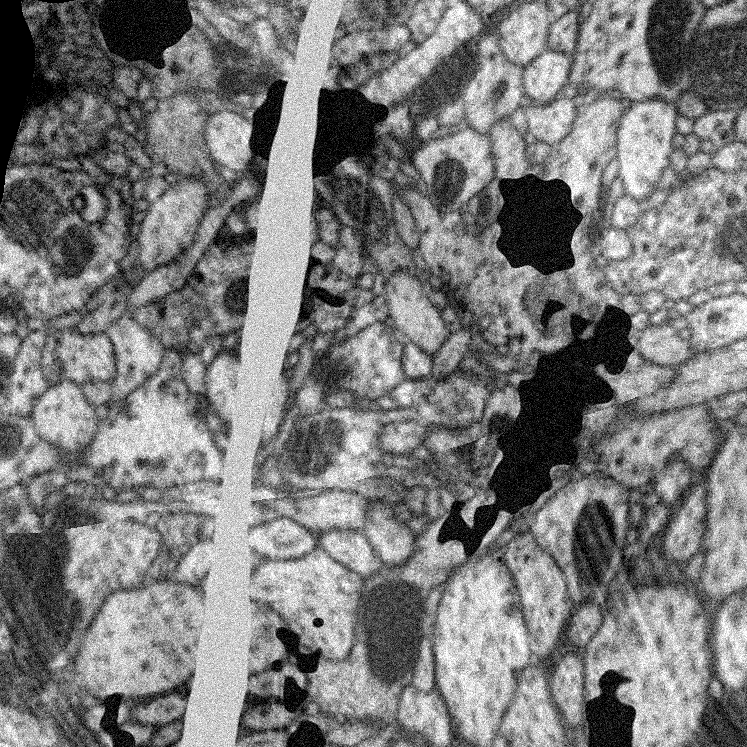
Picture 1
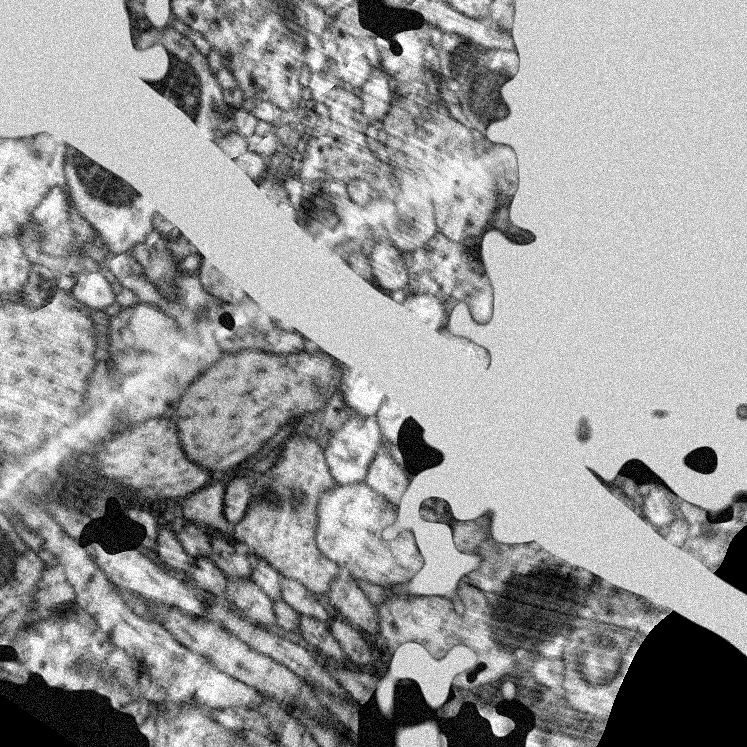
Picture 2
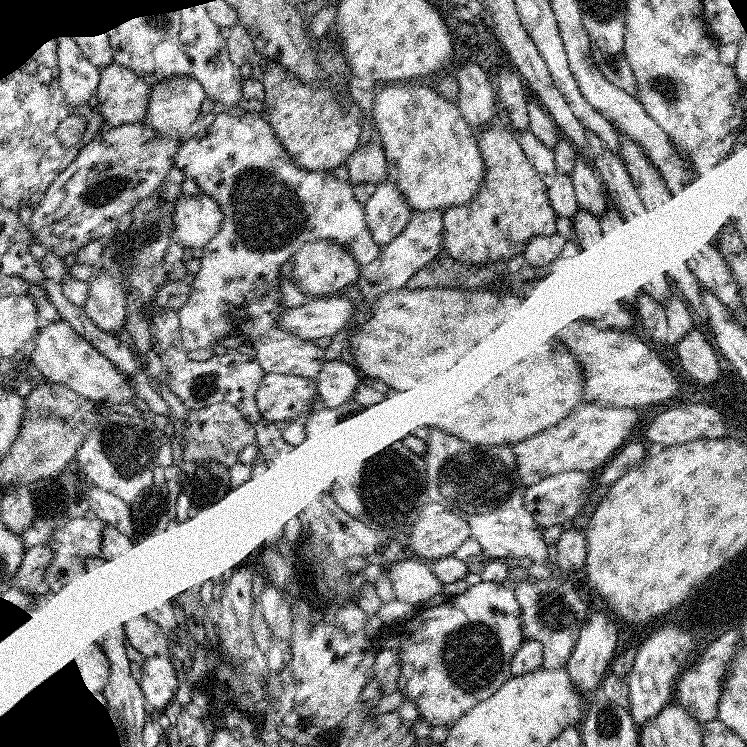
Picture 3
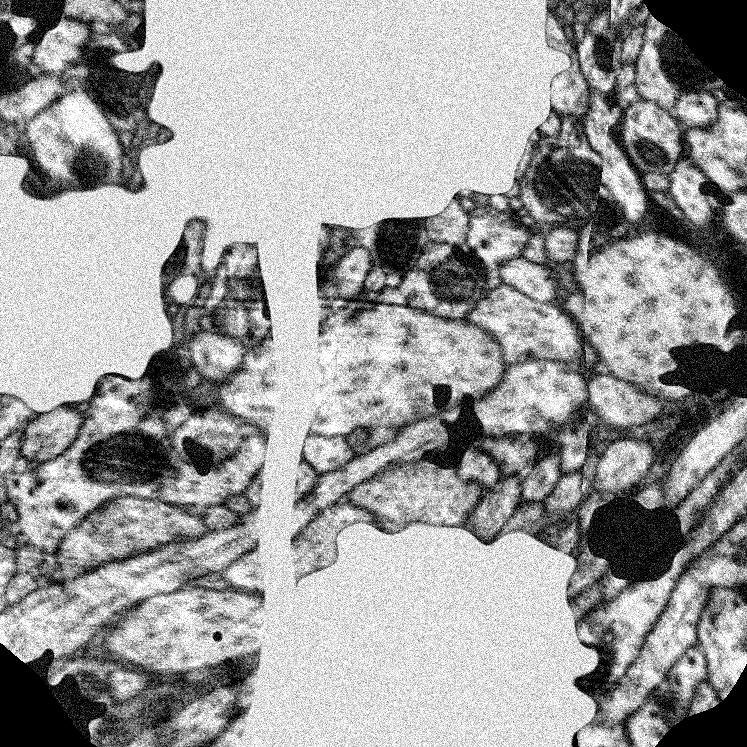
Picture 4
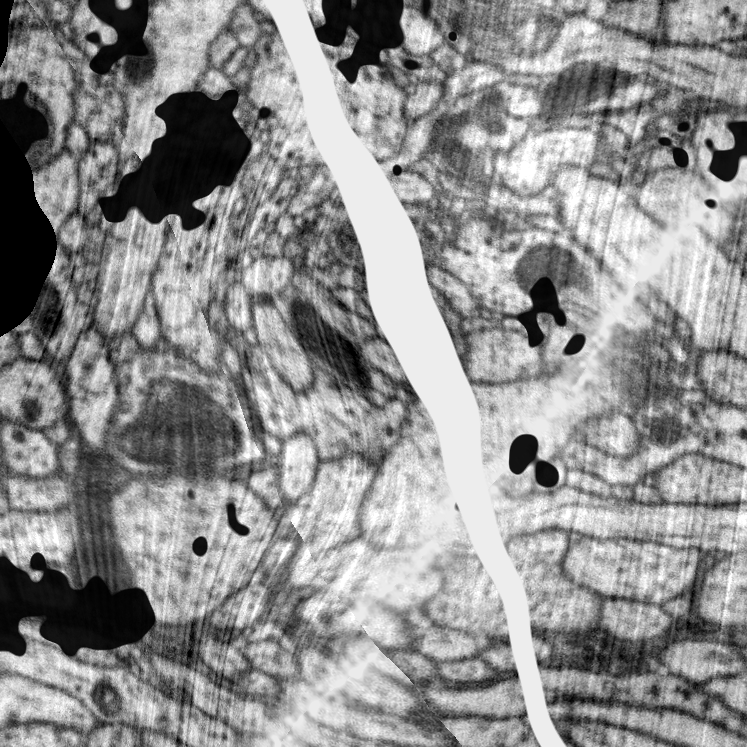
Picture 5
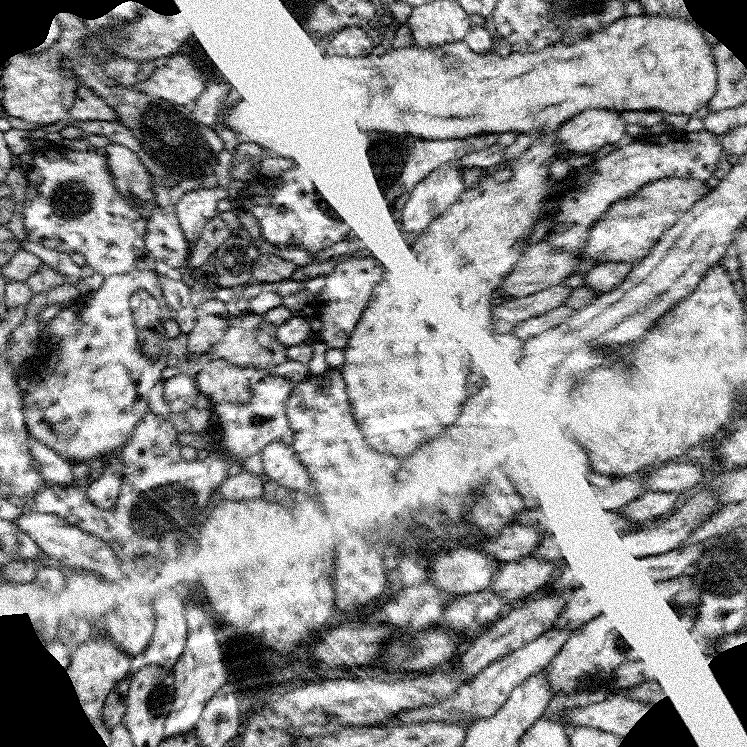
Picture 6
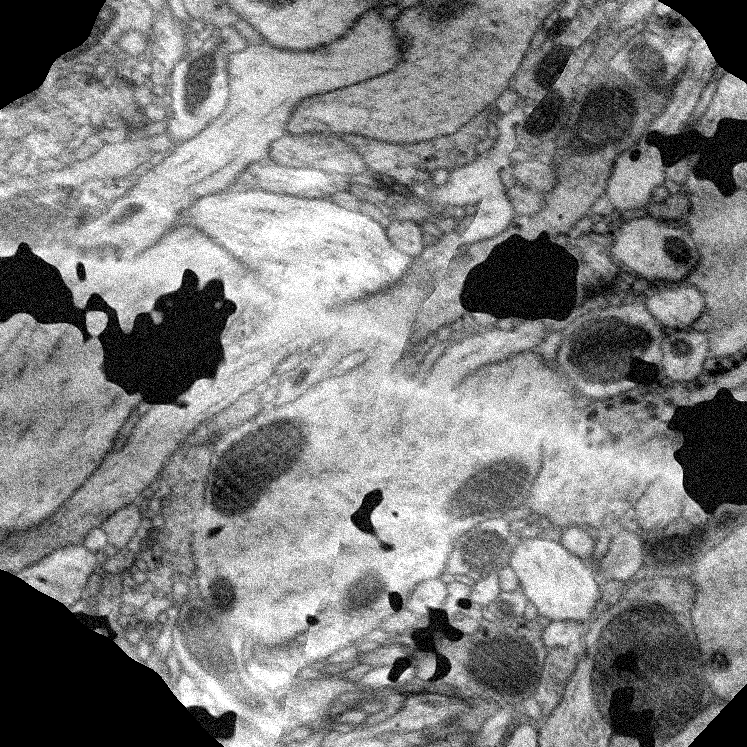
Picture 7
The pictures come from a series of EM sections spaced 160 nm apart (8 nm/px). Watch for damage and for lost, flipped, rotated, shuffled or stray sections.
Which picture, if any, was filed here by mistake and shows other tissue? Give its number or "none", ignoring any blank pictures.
7

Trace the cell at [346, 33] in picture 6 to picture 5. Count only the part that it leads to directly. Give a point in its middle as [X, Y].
[527, 166]

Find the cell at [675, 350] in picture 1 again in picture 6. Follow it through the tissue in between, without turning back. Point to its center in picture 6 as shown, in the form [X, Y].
[208, 328]

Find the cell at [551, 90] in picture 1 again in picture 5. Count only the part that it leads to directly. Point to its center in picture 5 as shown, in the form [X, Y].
[415, 31]

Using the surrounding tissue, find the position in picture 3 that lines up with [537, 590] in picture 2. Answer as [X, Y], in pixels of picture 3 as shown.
[317, 54]

